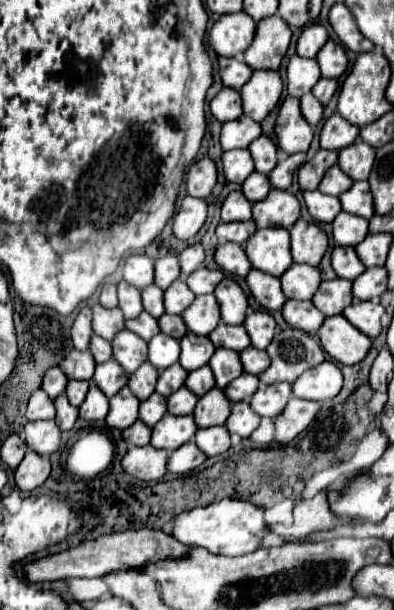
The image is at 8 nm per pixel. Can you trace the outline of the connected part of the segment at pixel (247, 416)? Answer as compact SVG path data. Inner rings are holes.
M238 401L232 405L230 417L226 419L228 433L238 433L240 437L250 437L250 433L260 425L260 417L250 409L246 401Z

